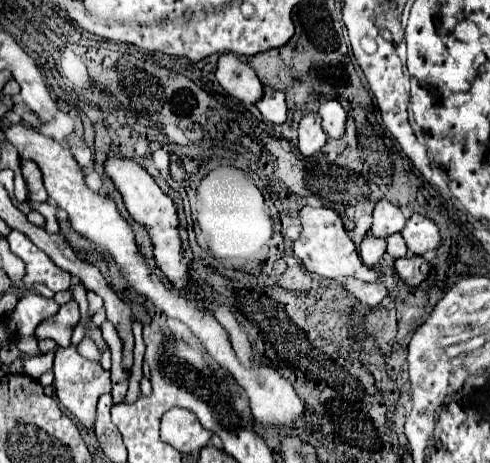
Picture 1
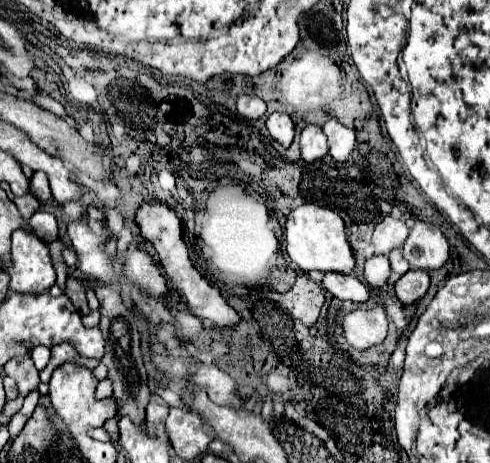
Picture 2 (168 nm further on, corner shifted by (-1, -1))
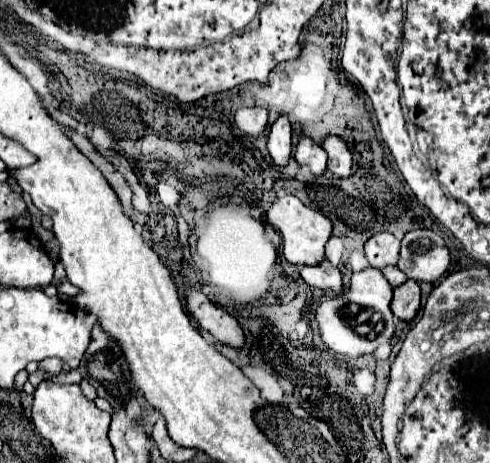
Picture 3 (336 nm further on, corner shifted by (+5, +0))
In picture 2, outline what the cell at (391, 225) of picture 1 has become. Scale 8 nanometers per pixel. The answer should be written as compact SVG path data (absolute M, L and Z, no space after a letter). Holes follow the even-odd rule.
M384 217L372 235L372 245L376 255L388 255L392 249L402 247L408 237L408 227L392 217Z

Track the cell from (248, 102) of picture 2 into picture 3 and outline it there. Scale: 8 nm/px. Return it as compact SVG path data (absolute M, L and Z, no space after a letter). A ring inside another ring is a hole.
M238 108L236 110L236 126L248 134L258 136L268 124L268 110L266 108Z

